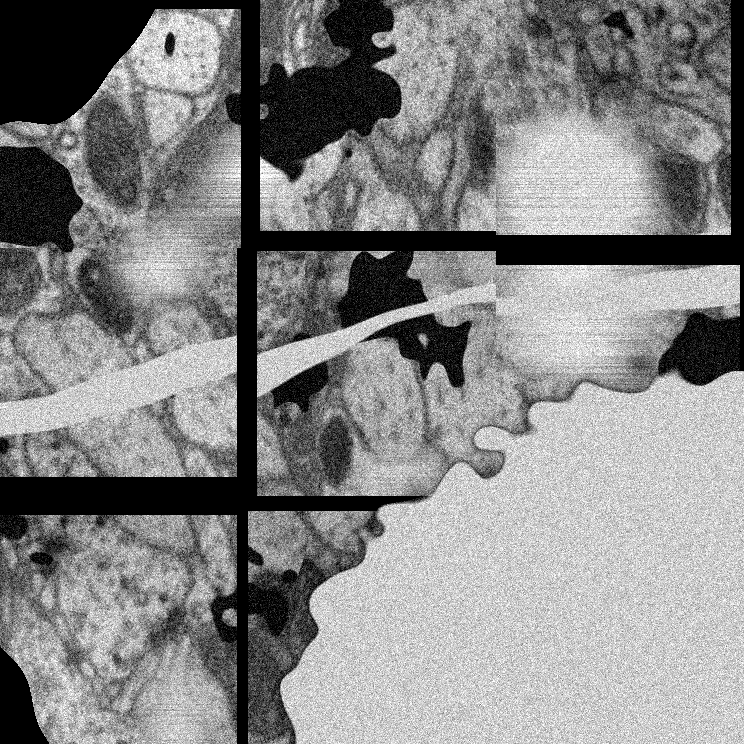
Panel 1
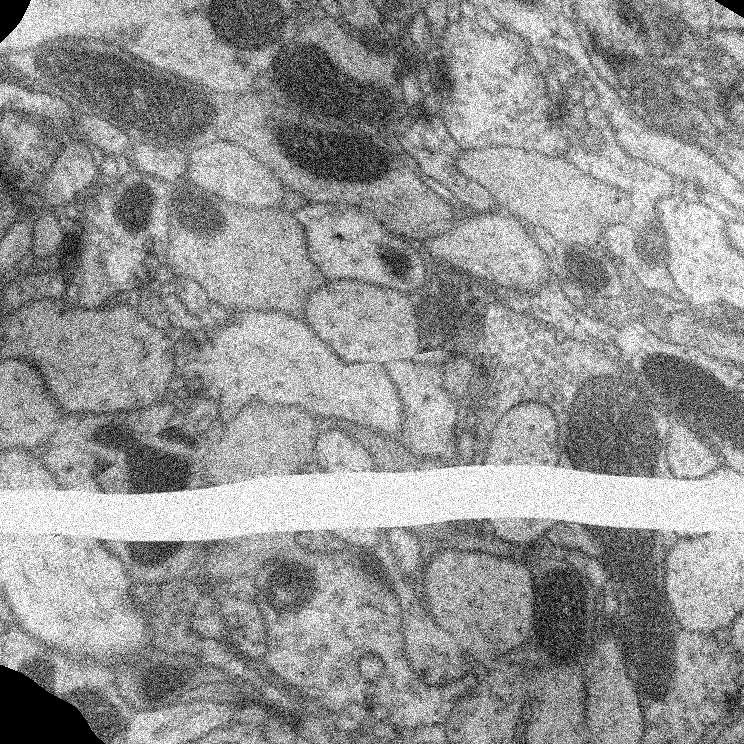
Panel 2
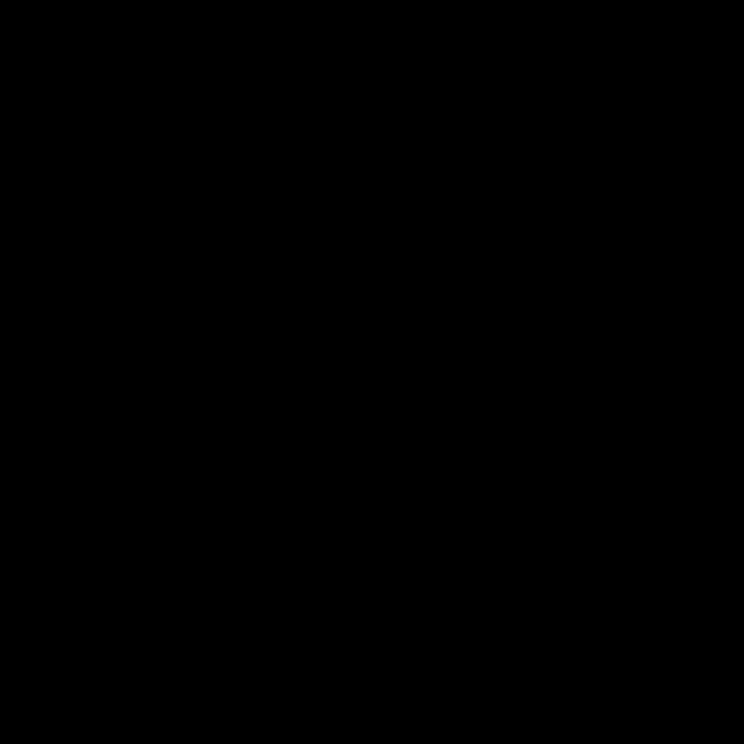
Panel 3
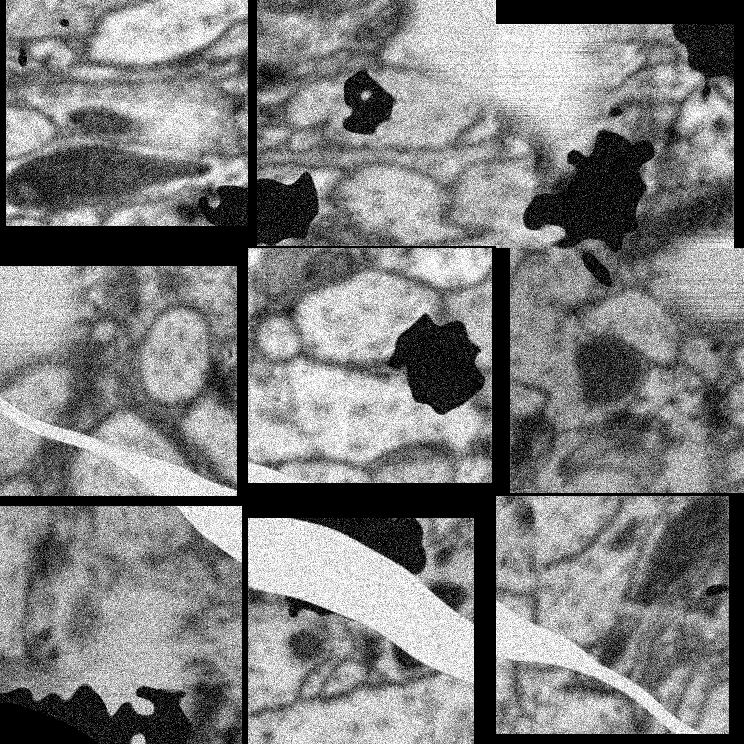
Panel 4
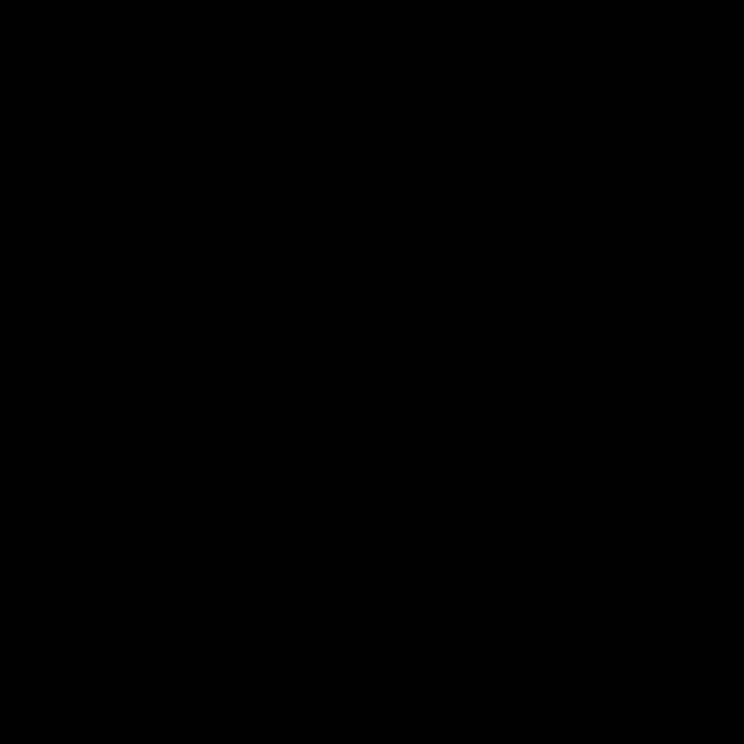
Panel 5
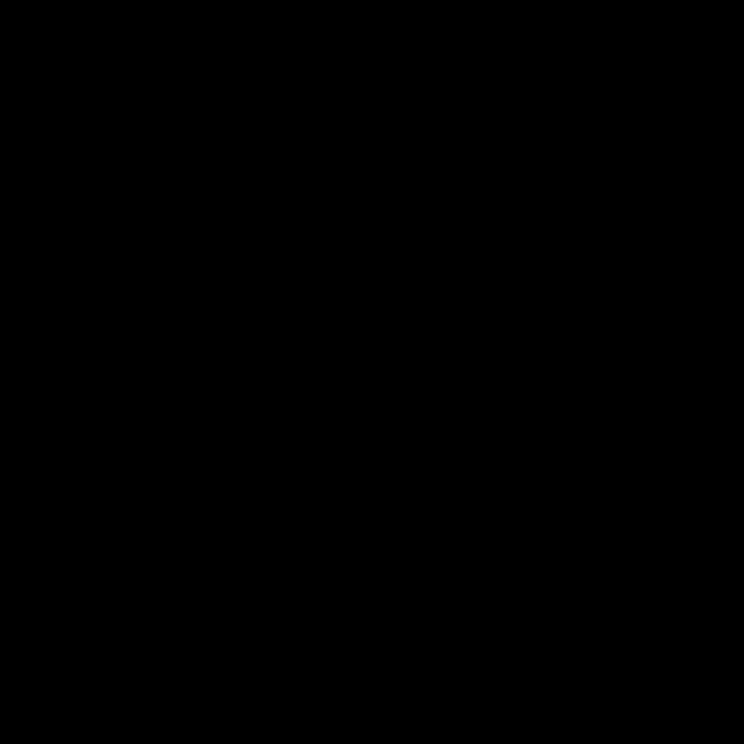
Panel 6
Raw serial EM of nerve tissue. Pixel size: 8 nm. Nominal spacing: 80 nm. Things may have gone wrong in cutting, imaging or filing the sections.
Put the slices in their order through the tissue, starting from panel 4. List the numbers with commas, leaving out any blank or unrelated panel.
4, 2, 1

